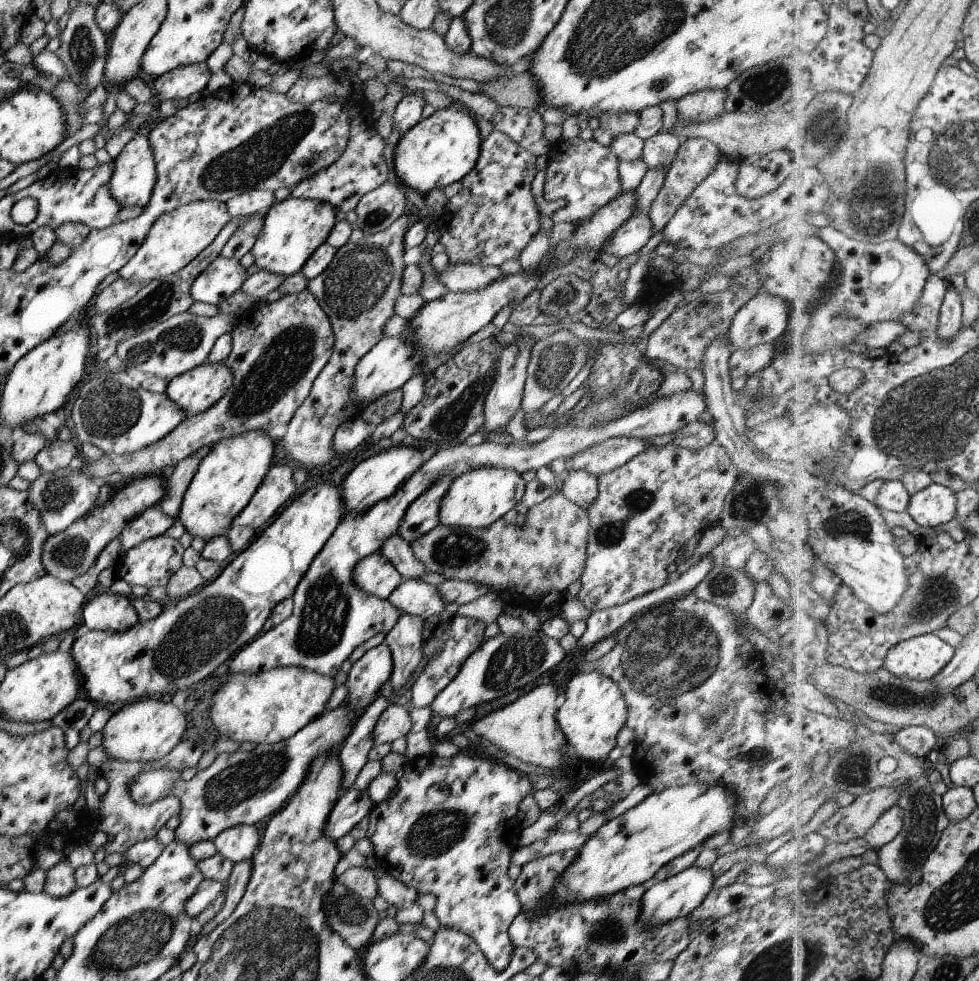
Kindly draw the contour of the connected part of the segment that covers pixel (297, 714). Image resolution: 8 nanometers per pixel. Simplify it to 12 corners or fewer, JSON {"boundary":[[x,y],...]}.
{"boundary":[[301,667],[231,673],[209,716],[220,739],[273,745],[334,688]]}

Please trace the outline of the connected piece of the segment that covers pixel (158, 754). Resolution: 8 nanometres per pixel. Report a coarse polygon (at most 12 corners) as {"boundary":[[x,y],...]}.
{"boundary":[[172,703],[124,704],[100,728],[109,759],[153,764],[181,740]]}

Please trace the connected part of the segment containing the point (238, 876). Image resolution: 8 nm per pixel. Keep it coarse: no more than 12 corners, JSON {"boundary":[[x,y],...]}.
{"boundary":[[251,860],[233,863],[224,903],[202,926],[198,936],[211,932],[237,906],[249,880]]}

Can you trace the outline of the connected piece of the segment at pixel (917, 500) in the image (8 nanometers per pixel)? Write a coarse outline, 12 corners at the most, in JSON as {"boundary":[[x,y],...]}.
{"boundary":[[931,483],[912,495],[907,512],[921,526],[957,516],[957,496]]}

